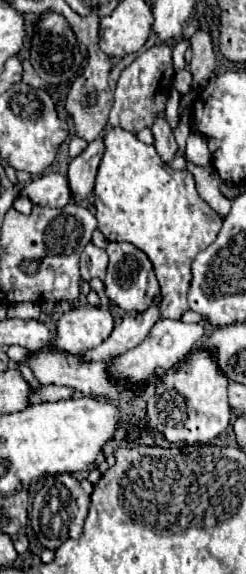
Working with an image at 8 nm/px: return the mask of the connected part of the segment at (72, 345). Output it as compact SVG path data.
M77 306L65 312L57 322L55 348L69 354L83 354L99 346L113 332L113 316L105 308Z

